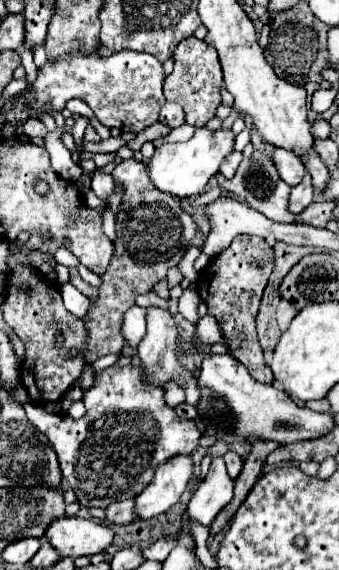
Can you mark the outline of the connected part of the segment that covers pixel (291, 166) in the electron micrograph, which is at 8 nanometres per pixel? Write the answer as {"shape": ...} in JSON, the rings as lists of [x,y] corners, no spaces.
{"shape":[[[275,148],[273,158],[275,158],[275,164],[279,166],[281,178],[283,178],[289,186],[297,186],[297,184],[303,180],[303,176],[305,176],[305,166],[303,166],[303,162],[297,158],[295,152],[289,152],[289,150],[283,150],[283,148]]]}

